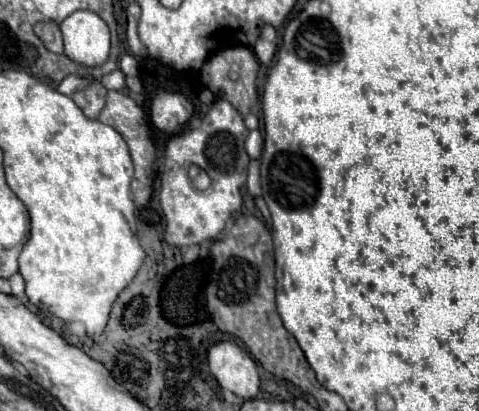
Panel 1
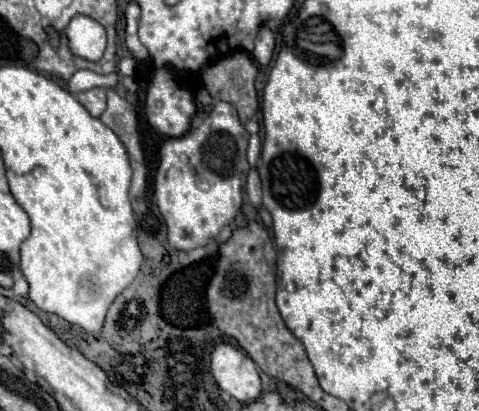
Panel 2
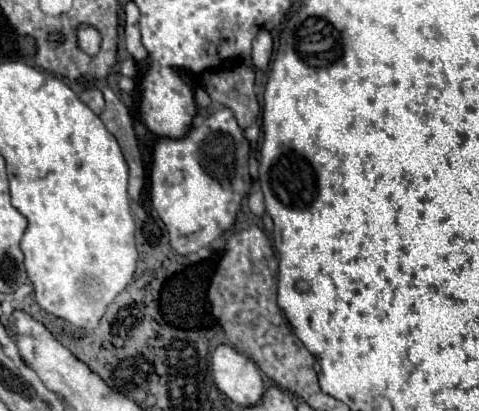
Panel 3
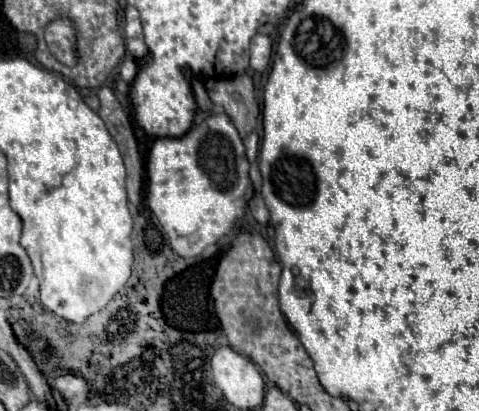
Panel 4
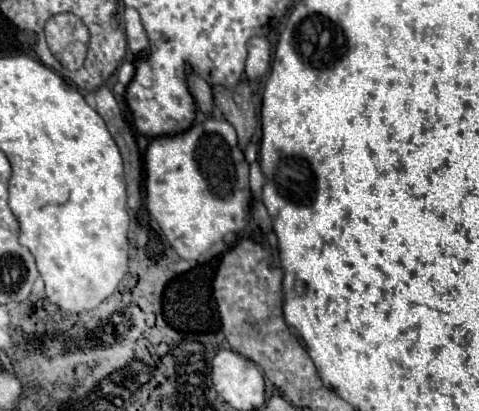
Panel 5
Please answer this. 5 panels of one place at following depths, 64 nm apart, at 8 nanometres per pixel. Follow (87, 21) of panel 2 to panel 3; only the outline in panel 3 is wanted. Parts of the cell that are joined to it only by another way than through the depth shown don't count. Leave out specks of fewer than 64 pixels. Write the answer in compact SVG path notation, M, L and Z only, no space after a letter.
M80 26L78 42L80 42L80 48L84 48L84 52L88 52L90 56L94 56L100 50L100 34L92 32L92 28Z

